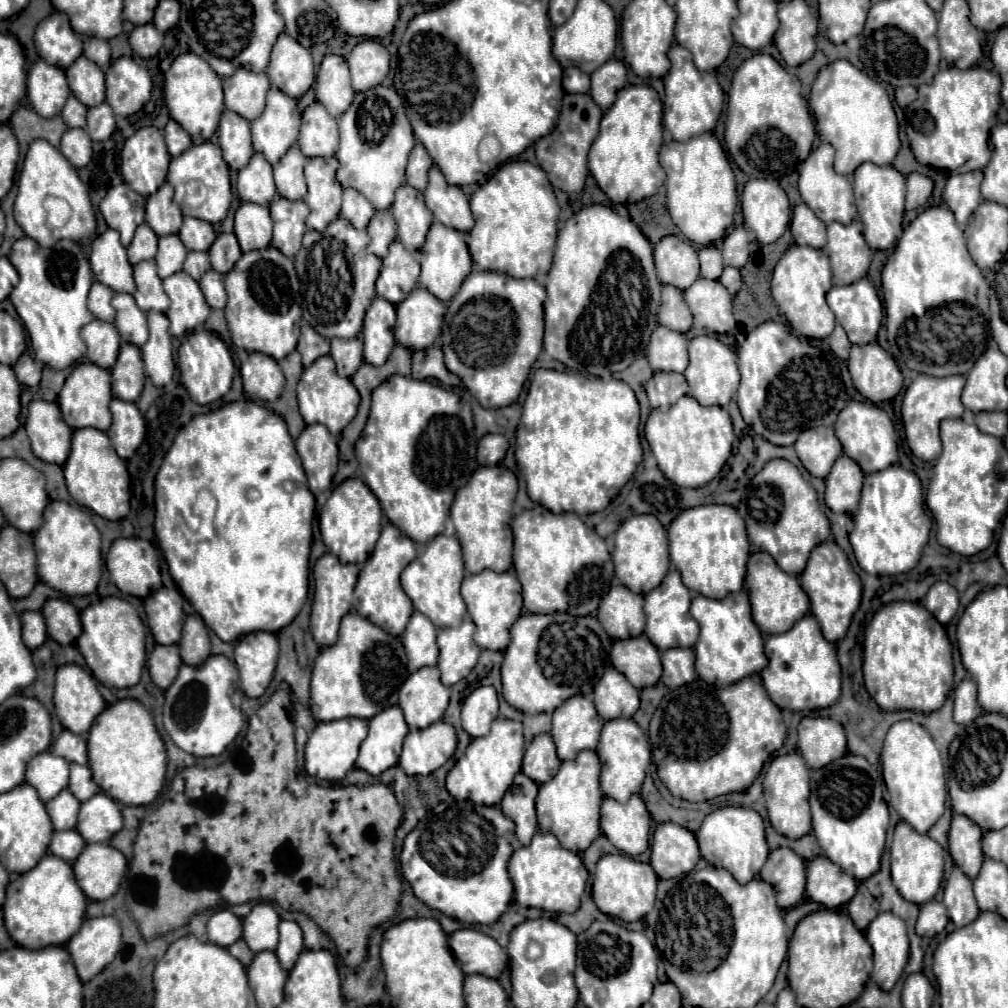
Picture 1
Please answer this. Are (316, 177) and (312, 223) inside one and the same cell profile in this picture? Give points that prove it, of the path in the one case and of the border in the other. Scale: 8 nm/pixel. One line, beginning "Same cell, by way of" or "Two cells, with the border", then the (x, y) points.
Same cell, by way of (318, 218)

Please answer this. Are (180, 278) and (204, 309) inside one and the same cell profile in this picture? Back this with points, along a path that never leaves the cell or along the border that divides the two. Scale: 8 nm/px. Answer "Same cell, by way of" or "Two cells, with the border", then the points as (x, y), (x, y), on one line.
Same cell, by way of (198, 306)

